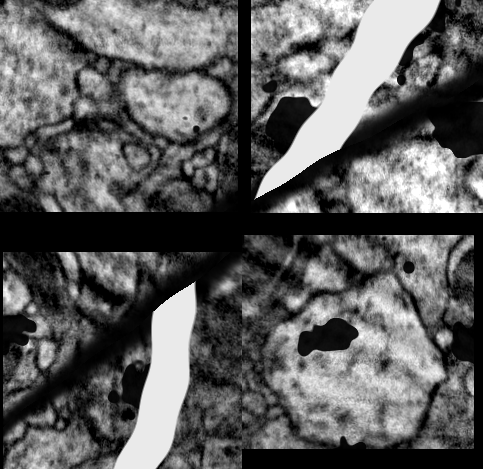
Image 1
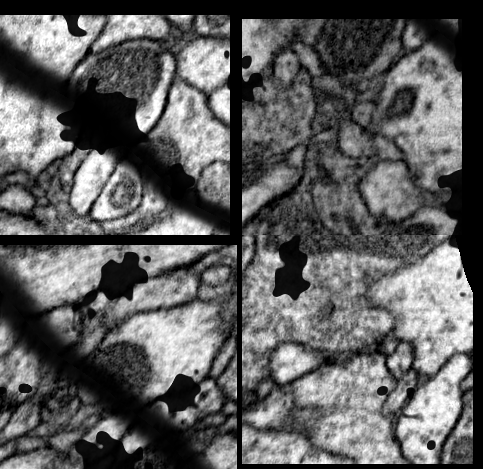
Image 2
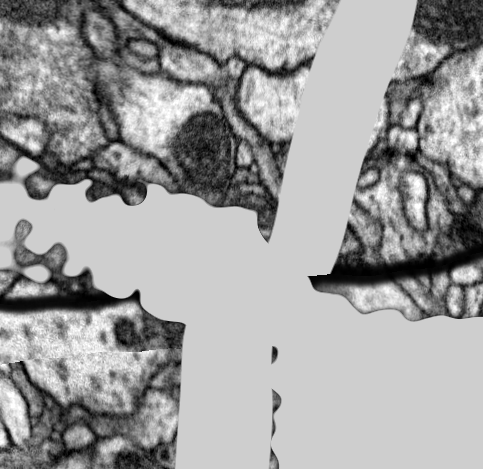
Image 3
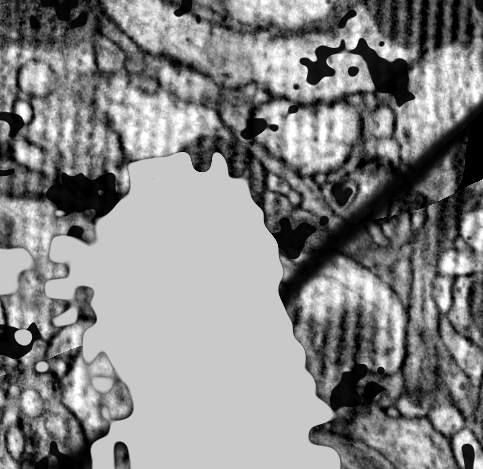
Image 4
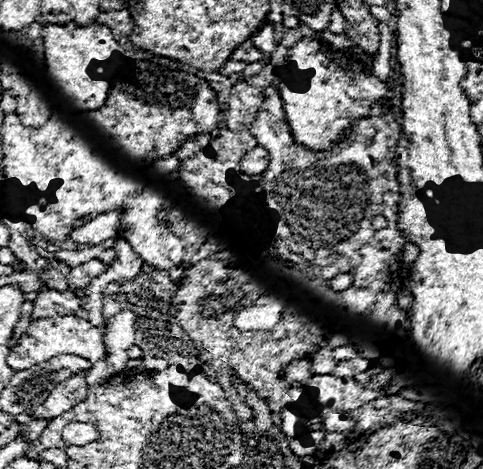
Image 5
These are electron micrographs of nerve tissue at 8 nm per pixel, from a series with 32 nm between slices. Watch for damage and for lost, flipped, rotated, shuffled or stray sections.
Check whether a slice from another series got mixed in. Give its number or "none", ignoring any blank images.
5

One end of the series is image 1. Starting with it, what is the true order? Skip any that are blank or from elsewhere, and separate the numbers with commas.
1, 4, 3, 2

